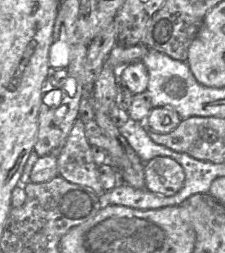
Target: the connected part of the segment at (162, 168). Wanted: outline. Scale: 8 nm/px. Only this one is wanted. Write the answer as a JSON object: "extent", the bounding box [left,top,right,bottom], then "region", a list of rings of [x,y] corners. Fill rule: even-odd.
{"extent":[145,156,185,196],"region":[[[156,156],[145,163],[146,188],[155,194],[173,196],[185,182],[184,168],[168,156]]]}

